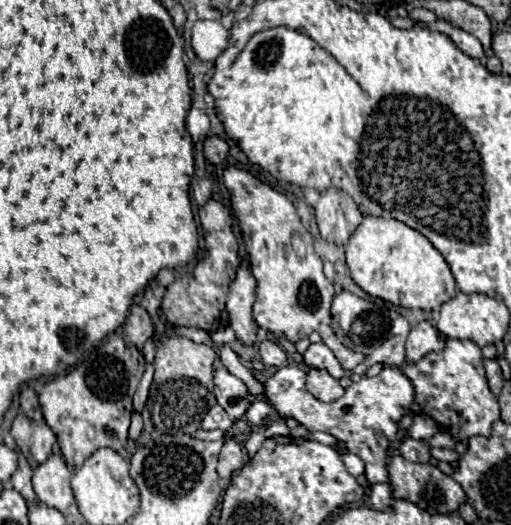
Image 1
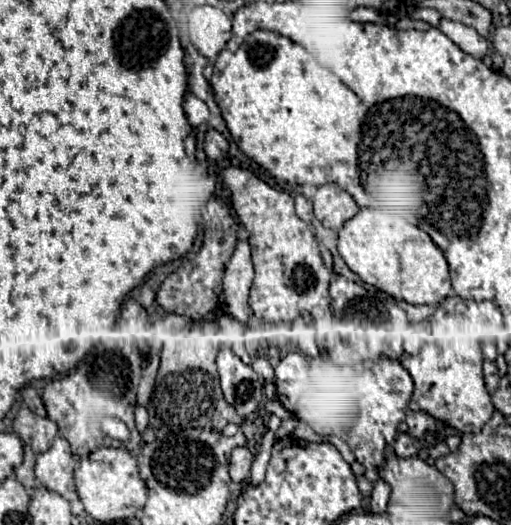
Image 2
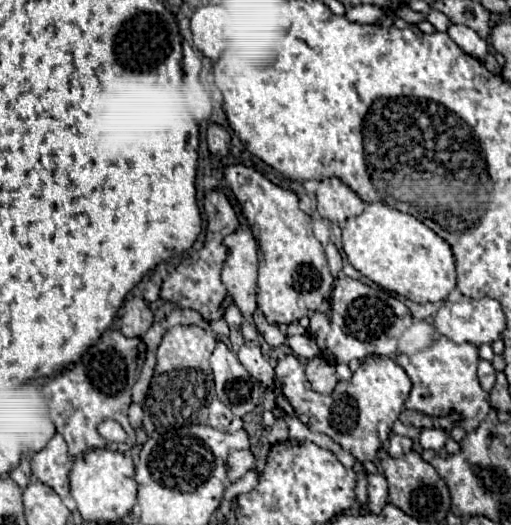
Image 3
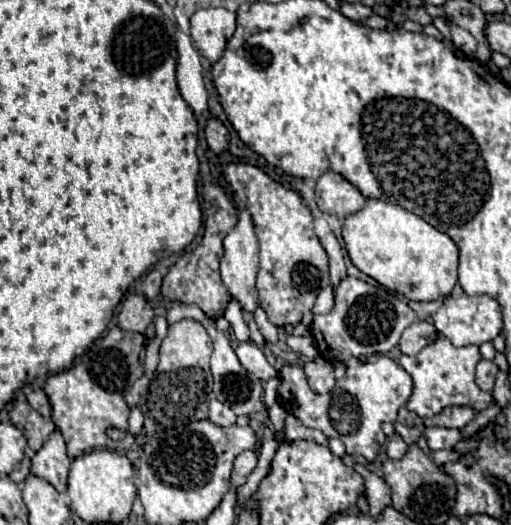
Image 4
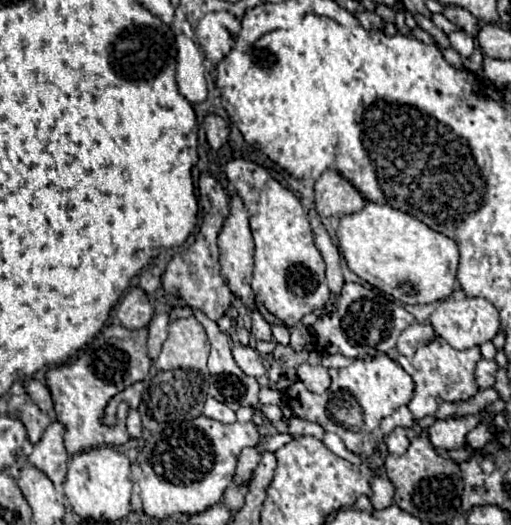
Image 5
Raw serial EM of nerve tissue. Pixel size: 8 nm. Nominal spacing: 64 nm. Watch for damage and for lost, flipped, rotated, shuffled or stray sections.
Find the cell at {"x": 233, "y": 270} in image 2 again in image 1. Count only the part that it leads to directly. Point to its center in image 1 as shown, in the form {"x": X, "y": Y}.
{"x": 243, "y": 293}

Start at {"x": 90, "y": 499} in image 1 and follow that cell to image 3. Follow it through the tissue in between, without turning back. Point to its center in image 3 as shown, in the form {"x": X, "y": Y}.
{"x": 103, "y": 482}

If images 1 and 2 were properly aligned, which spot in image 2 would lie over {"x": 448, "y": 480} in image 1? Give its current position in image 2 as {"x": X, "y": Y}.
{"x": 438, "y": 478}

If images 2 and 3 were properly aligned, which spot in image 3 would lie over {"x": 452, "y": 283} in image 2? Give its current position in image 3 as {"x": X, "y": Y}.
{"x": 456, "y": 283}

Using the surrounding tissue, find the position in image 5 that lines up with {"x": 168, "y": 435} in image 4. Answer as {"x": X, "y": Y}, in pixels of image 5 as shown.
{"x": 165, "y": 434}

